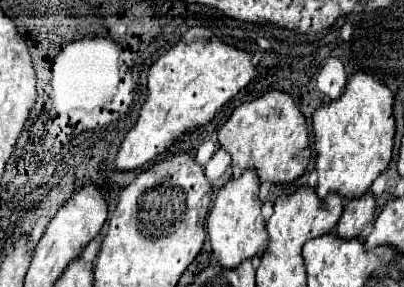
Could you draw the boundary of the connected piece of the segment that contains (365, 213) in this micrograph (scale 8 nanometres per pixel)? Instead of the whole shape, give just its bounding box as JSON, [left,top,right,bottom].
[336,192,376,240]

